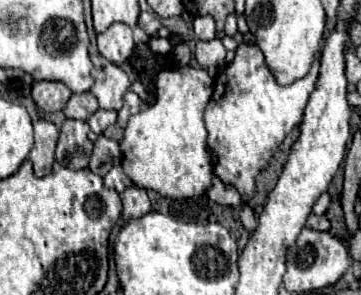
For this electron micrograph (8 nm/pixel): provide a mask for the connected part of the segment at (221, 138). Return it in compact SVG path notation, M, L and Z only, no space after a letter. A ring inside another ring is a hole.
M241 42L235 50L235 60L215 78L211 102L205 108L205 126L209 132L209 148L217 156L215 174L223 184L231 184L243 200L255 194L255 178L265 170L285 136L299 126L307 96L315 88L319 76L319 54L311 72L289 86L275 84L269 68L265 66L263 52L255 44Z

